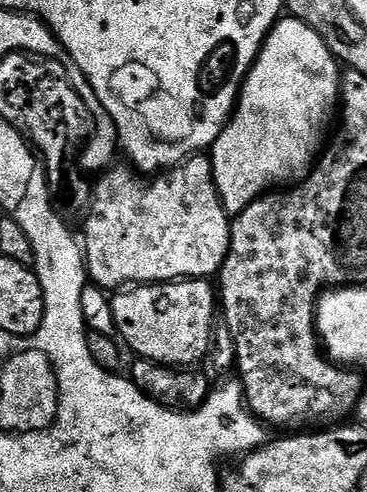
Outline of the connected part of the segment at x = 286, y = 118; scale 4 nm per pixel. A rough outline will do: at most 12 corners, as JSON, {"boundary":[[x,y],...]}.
{"boundary":[[306,22],[268,31],[210,149],[229,217],[325,147],[342,68]]}

